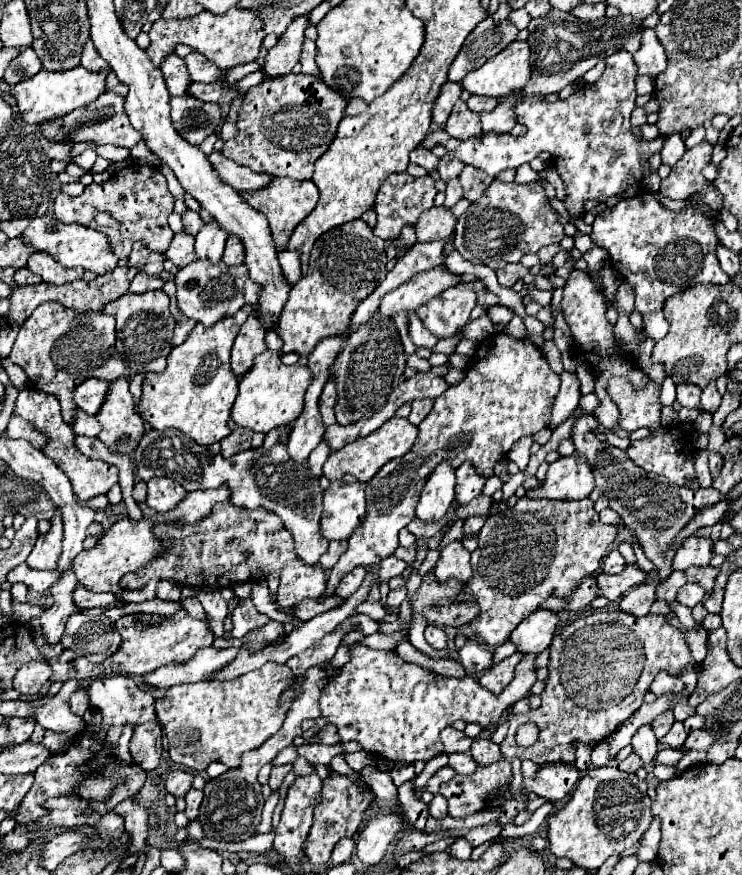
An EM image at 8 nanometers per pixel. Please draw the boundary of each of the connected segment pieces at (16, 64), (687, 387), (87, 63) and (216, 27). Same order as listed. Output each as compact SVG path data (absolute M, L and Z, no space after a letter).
M25 48L25 50L9 64L3 80L5 80L9 86L13 86L13 84L19 84L19 82L35 76L35 74L41 72L41 70L43 70L43 64L41 64L39 58L35 56L33 48Z
M677 384L677 402L685 408L697 408L699 406L699 396L701 396L701 388L693 386L693 384Z
M89 40L83 48L83 56L81 56L81 66L91 70L91 72L101 72L101 70L107 70L107 62L99 56L99 52L95 52L95 46L93 42Z
M231 8L221 16L201 12L187 20L157 20L149 30L149 38L151 44L147 48L147 56L157 67L160 67L162 59L174 53L178 44L187 44L205 54L209 60L213 60L219 68L233 68L237 64L253 62L259 56L265 32L263 32L263 20L259 18L257 12L251 12L247 8Z

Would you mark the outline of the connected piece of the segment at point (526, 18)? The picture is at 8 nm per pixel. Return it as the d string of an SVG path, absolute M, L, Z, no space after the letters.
M519 8L519 10L513 10L513 12L509 14L509 20L511 20L519 30L523 30L523 28L527 28L527 26L529 26L531 16L527 14L527 10L525 10L525 8Z

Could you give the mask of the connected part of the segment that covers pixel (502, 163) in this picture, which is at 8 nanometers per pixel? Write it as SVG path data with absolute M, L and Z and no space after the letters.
M619 50L607 58L607 68L605 68L603 76L589 88L585 86L583 90L577 90L573 96L569 96L569 100L559 100L559 102L549 104L541 98L541 94L525 96L523 100L519 100L515 104L515 118L519 124L527 126L527 132L521 138L513 138L511 134L483 134L483 138L479 142L475 142L475 140L463 142L455 150L455 154L465 164L471 164L471 166L481 168L487 174L495 176L499 170L519 168L523 162L531 162L539 152L547 152L551 156L551 162L553 162L557 174L561 176L561 180L565 184L567 212L571 214L573 220L583 218L583 214L585 214L583 206L587 200L605 202L609 196L621 194L631 184L639 184L641 176L643 176L641 174L641 156L659 152L663 146L661 138L647 142L647 140L637 140L631 132L629 118L631 118L631 112L635 108L635 98L637 98L635 76L637 76L637 66L633 62L633 56L625 50Z

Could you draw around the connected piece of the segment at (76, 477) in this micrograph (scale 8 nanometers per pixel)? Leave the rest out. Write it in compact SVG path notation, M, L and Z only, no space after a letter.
M23 388L19 392L19 398L17 398L17 406L15 406L15 416L21 416L21 418L27 418L31 420L31 424L45 432L49 436L49 444L45 446L43 454L49 456L51 460L55 460L59 464L59 468L69 476L71 484L73 484L73 492L79 496L81 502L87 502L99 494L107 494L111 490L111 486L115 486L119 482L119 470L103 460L93 460L85 454L81 454L75 444L73 444L73 430L63 422L61 418L61 406L59 406L59 400L53 396L53 394L43 394L39 390L33 390L33 388Z

